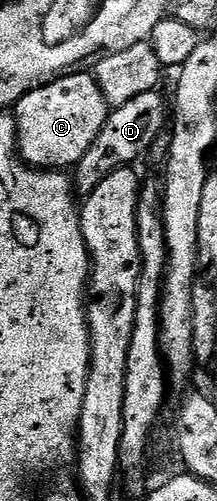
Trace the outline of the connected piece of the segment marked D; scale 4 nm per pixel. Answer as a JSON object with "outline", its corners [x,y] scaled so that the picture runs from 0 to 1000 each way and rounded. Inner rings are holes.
{"outline":[[[710,178],[677,186],[641,186],[641,194],[618,194],[608,202],[585,202],[585,210],[548,210],[516,216],[502,232],[484,238],[475,257],[456,257],[456,273],[419,289],[401,305],[382,305],[373,319],[346,329],[346,381],[359,391],[401,393],[438,385],[456,361],[512,345],[530,345],[553,333],[585,333],[627,327],[627,317],[650,317],[724,285],[724,275],[742,267],[756,271],[770,261],[770,198],[737,190],[737,180]]]}

